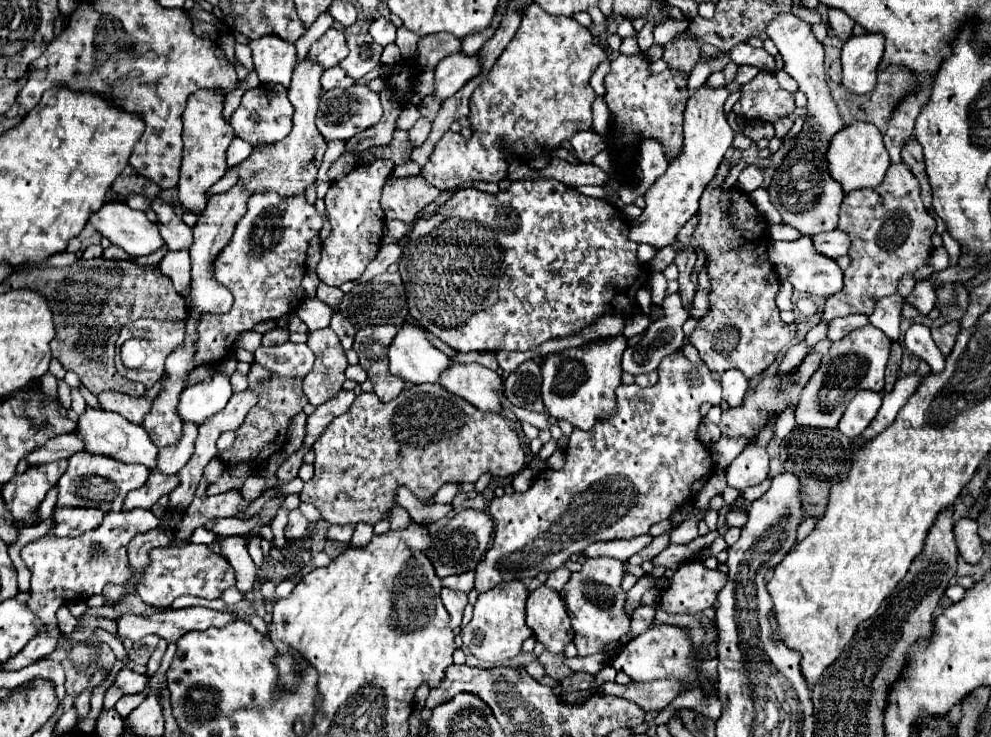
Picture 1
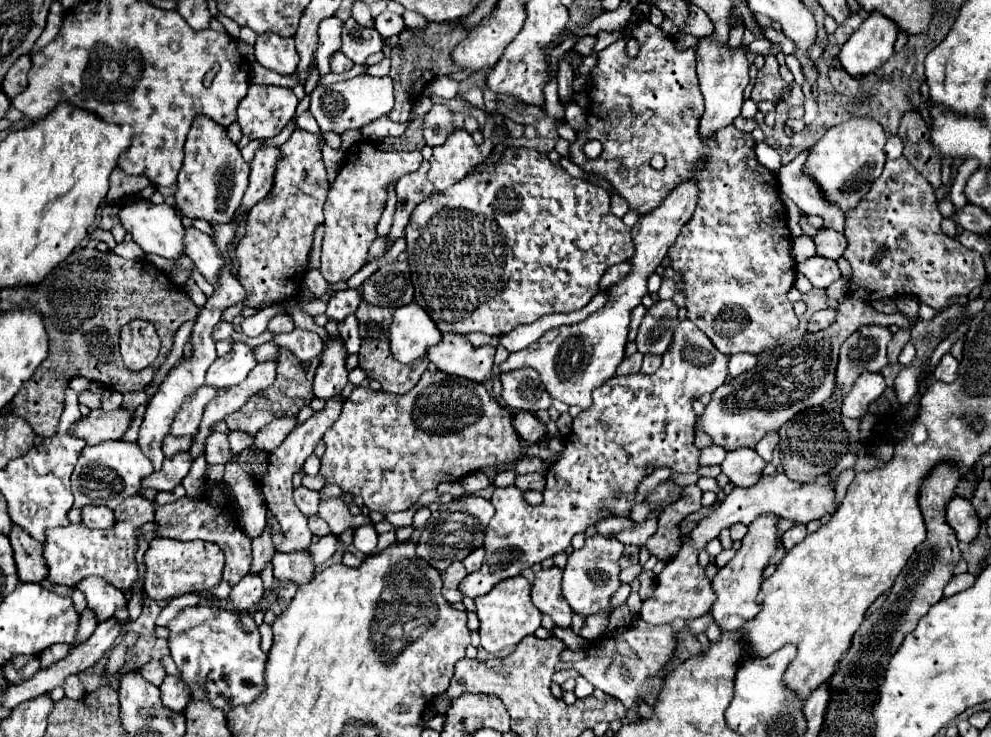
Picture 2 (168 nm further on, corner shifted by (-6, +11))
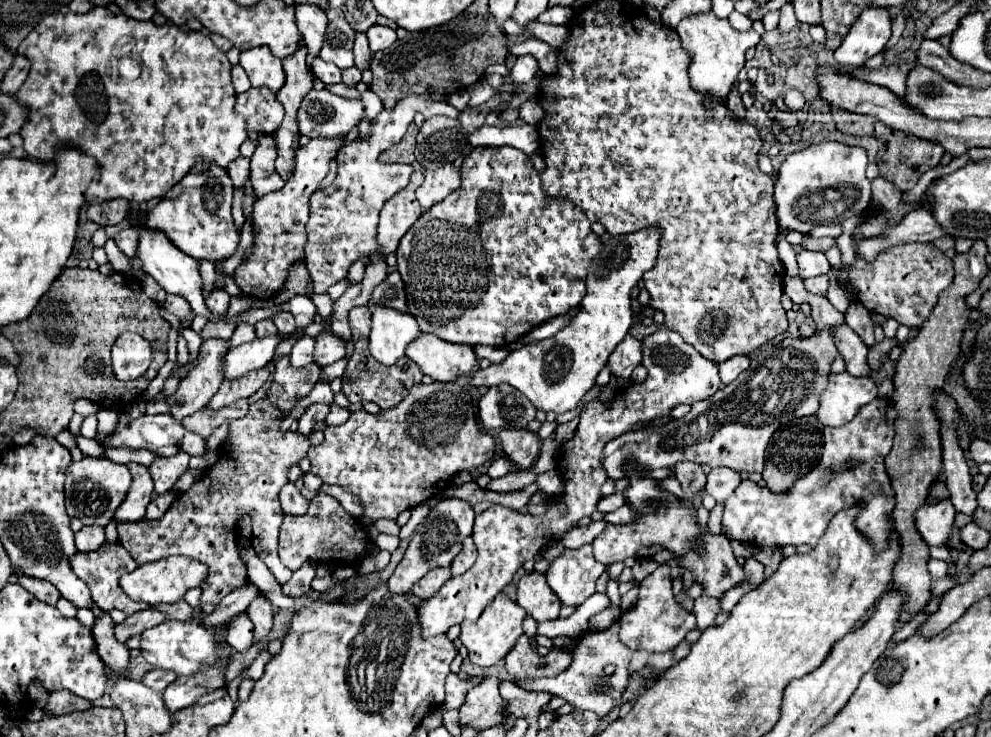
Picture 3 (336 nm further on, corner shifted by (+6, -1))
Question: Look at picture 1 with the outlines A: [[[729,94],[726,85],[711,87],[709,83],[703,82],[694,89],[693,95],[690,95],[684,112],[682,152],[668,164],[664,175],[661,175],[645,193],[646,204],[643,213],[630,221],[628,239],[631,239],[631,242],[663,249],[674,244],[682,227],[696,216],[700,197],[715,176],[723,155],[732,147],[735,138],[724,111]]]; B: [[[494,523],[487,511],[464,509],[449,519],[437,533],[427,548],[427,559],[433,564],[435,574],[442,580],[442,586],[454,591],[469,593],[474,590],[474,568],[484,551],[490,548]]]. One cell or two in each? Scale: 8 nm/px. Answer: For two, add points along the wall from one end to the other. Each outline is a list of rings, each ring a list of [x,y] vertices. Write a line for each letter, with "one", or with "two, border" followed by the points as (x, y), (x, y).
A: one
B: two, border (473, 571), (465, 570), (444, 576), (441, 579)

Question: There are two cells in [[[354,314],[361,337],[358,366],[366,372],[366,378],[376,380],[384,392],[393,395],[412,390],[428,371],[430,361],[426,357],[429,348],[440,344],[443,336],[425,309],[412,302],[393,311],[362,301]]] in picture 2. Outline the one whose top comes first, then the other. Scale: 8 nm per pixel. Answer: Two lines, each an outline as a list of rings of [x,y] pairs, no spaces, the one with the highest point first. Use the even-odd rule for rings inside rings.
[[[360,302],[354,313],[358,320],[359,336],[361,337],[361,349],[359,350],[358,366],[366,372],[366,378],[376,380],[381,384],[384,392],[400,395],[409,392],[419,382],[421,376],[427,370],[430,361],[424,357],[413,361],[411,364],[402,364],[394,359],[389,345],[389,328],[393,320],[394,311],[389,308],[381,308],[374,304]]]
[[[417,303],[396,308],[389,328],[390,351],[397,362],[411,364],[427,357],[429,348],[441,343],[443,333]]]

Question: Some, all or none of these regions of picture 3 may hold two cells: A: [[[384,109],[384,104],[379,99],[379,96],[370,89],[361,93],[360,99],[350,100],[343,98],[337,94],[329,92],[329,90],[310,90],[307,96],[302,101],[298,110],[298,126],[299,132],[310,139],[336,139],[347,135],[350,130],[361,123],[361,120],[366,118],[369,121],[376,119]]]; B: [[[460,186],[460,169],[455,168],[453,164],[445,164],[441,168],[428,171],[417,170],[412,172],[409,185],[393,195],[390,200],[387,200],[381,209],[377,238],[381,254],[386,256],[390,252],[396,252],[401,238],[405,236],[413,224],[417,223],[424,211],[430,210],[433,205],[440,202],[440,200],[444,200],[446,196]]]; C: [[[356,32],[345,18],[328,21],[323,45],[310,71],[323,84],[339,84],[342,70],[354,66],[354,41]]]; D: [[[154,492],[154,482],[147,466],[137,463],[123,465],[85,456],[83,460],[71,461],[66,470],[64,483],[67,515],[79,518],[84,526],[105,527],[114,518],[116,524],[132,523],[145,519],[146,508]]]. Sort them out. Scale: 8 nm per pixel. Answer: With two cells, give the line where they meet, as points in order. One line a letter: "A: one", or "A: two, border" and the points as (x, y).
A: one
B: two, border (424, 171), (423, 180), (415, 191), (415, 197), (423, 211)
C: two, border (318, 54), (322, 59), (334, 63), (341, 70)
D: two, border (127, 465), (131, 482), (124, 499), (113, 513), (113, 517)

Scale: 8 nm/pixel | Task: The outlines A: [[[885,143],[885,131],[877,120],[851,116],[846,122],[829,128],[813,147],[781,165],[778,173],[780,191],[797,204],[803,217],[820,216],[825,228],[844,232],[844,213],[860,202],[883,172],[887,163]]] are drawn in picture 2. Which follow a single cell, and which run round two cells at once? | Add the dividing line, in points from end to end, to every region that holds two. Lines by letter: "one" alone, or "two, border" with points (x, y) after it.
A: two, border (810, 149), (802, 170), (844, 212)

